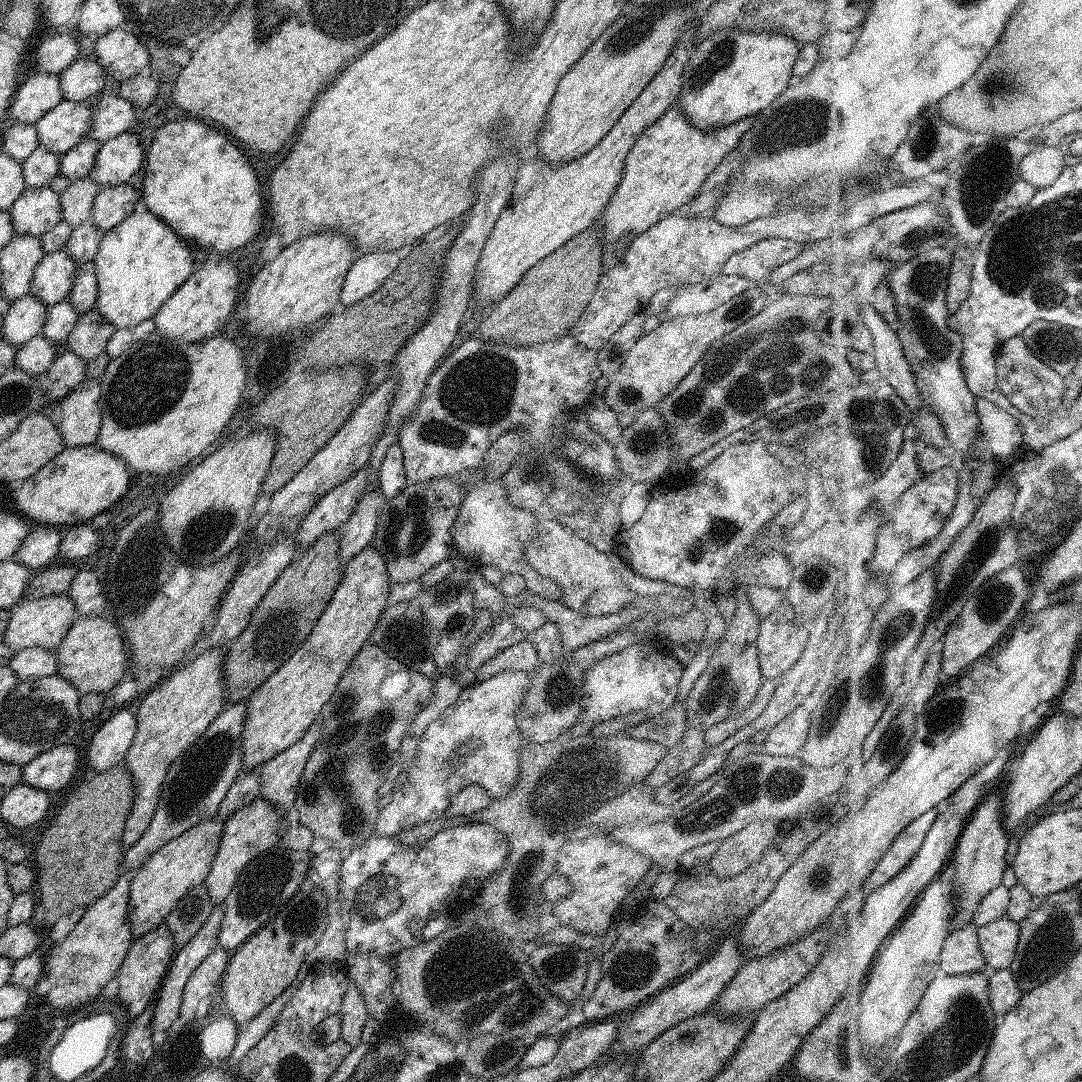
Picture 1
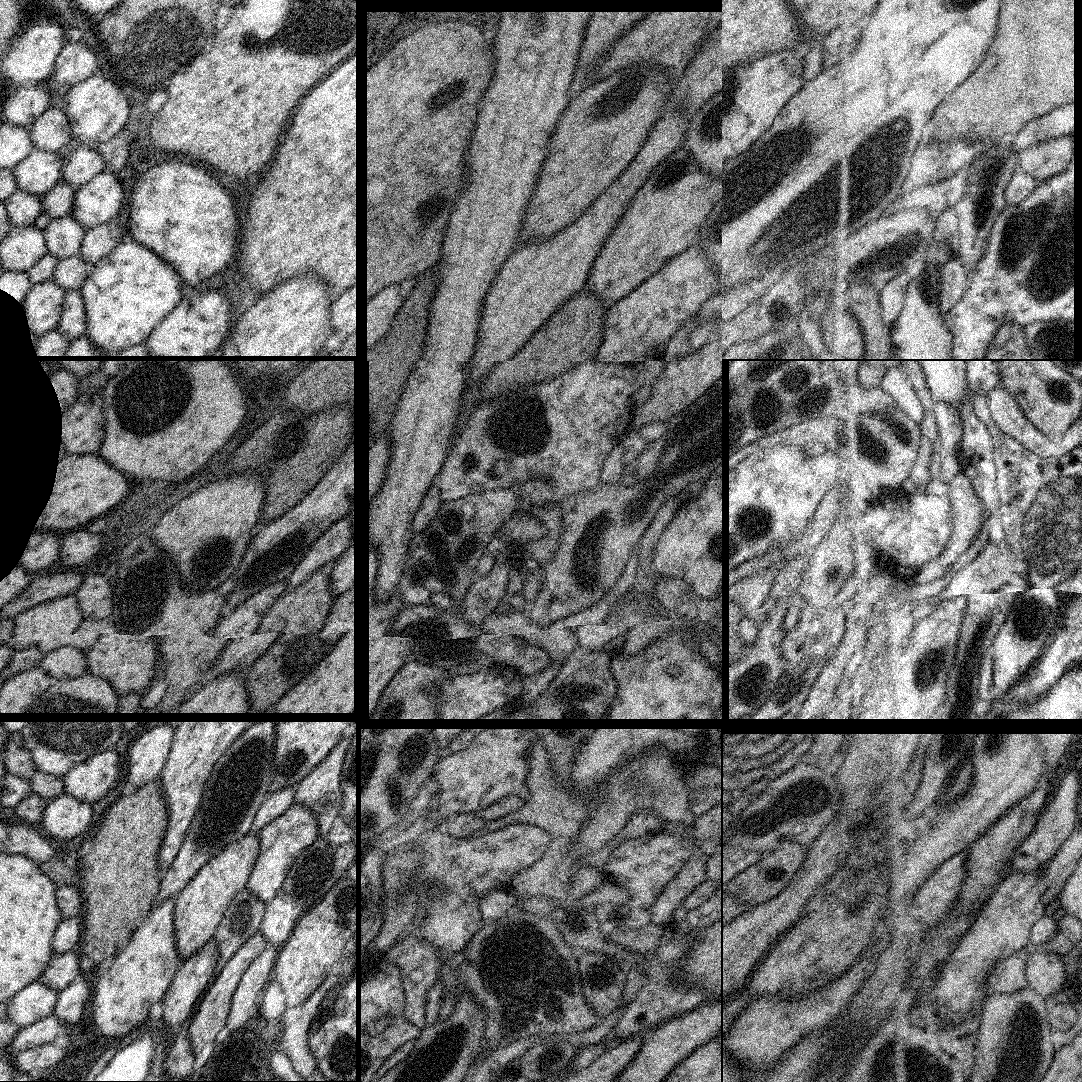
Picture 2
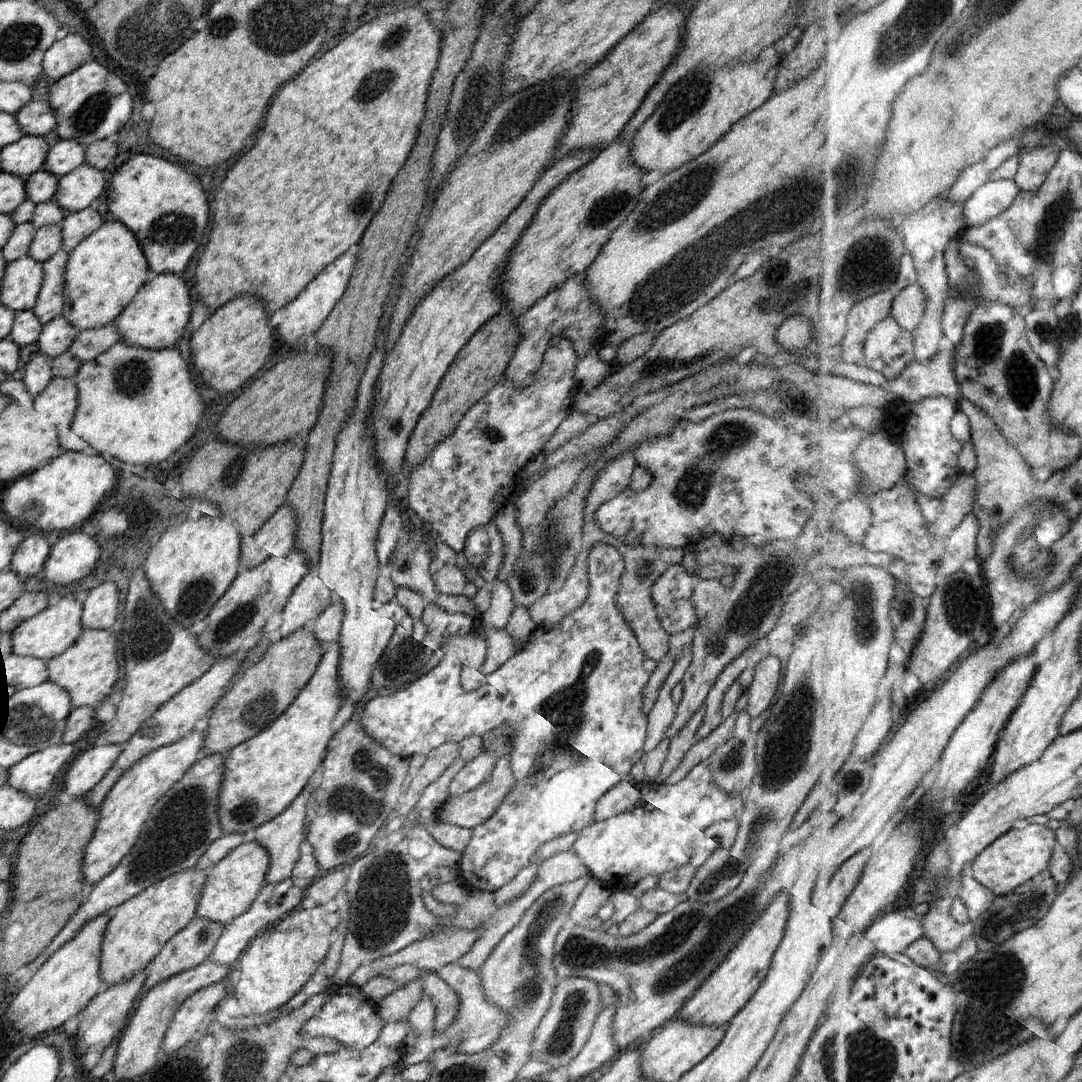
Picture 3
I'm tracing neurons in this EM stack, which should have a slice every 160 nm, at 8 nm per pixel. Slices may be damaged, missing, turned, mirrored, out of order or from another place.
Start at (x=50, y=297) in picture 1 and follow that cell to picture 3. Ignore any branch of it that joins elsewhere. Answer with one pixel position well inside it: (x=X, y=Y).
(x=23, y=279)

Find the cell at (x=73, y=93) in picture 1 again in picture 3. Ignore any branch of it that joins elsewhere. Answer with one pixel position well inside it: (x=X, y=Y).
(x=37, y=119)

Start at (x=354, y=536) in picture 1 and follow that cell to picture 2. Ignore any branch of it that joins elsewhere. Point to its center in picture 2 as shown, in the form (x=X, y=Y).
(x=345, y=571)

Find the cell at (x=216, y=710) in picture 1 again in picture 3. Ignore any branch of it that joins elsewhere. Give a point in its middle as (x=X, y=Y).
(x=125, y=810)

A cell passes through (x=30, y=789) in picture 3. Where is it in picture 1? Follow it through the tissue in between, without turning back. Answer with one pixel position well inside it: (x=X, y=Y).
(x=50, y=772)

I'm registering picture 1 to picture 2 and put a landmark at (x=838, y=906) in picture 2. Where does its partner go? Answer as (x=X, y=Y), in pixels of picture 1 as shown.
(x=800, y=884)

